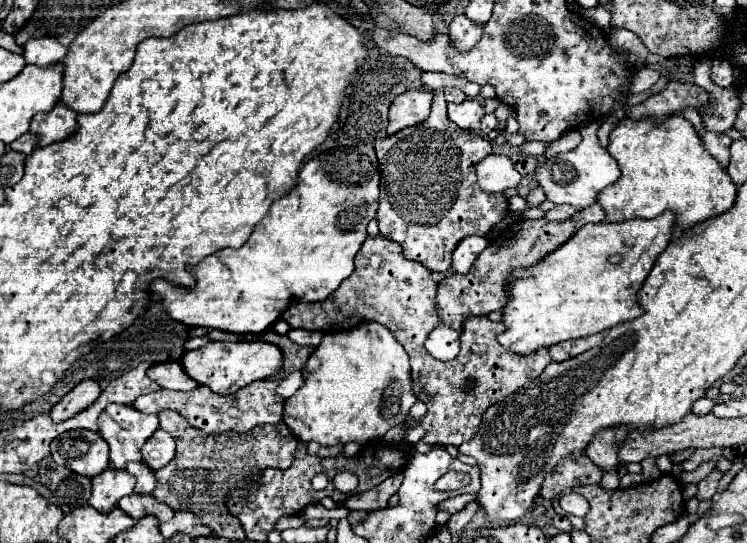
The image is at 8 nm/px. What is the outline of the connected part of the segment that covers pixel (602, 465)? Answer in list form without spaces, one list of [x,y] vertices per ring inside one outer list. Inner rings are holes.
[[[609,427],[607,431],[599,431],[595,439],[587,445],[585,455],[601,469],[601,471],[611,471],[619,465],[619,441],[627,437],[627,427]]]

